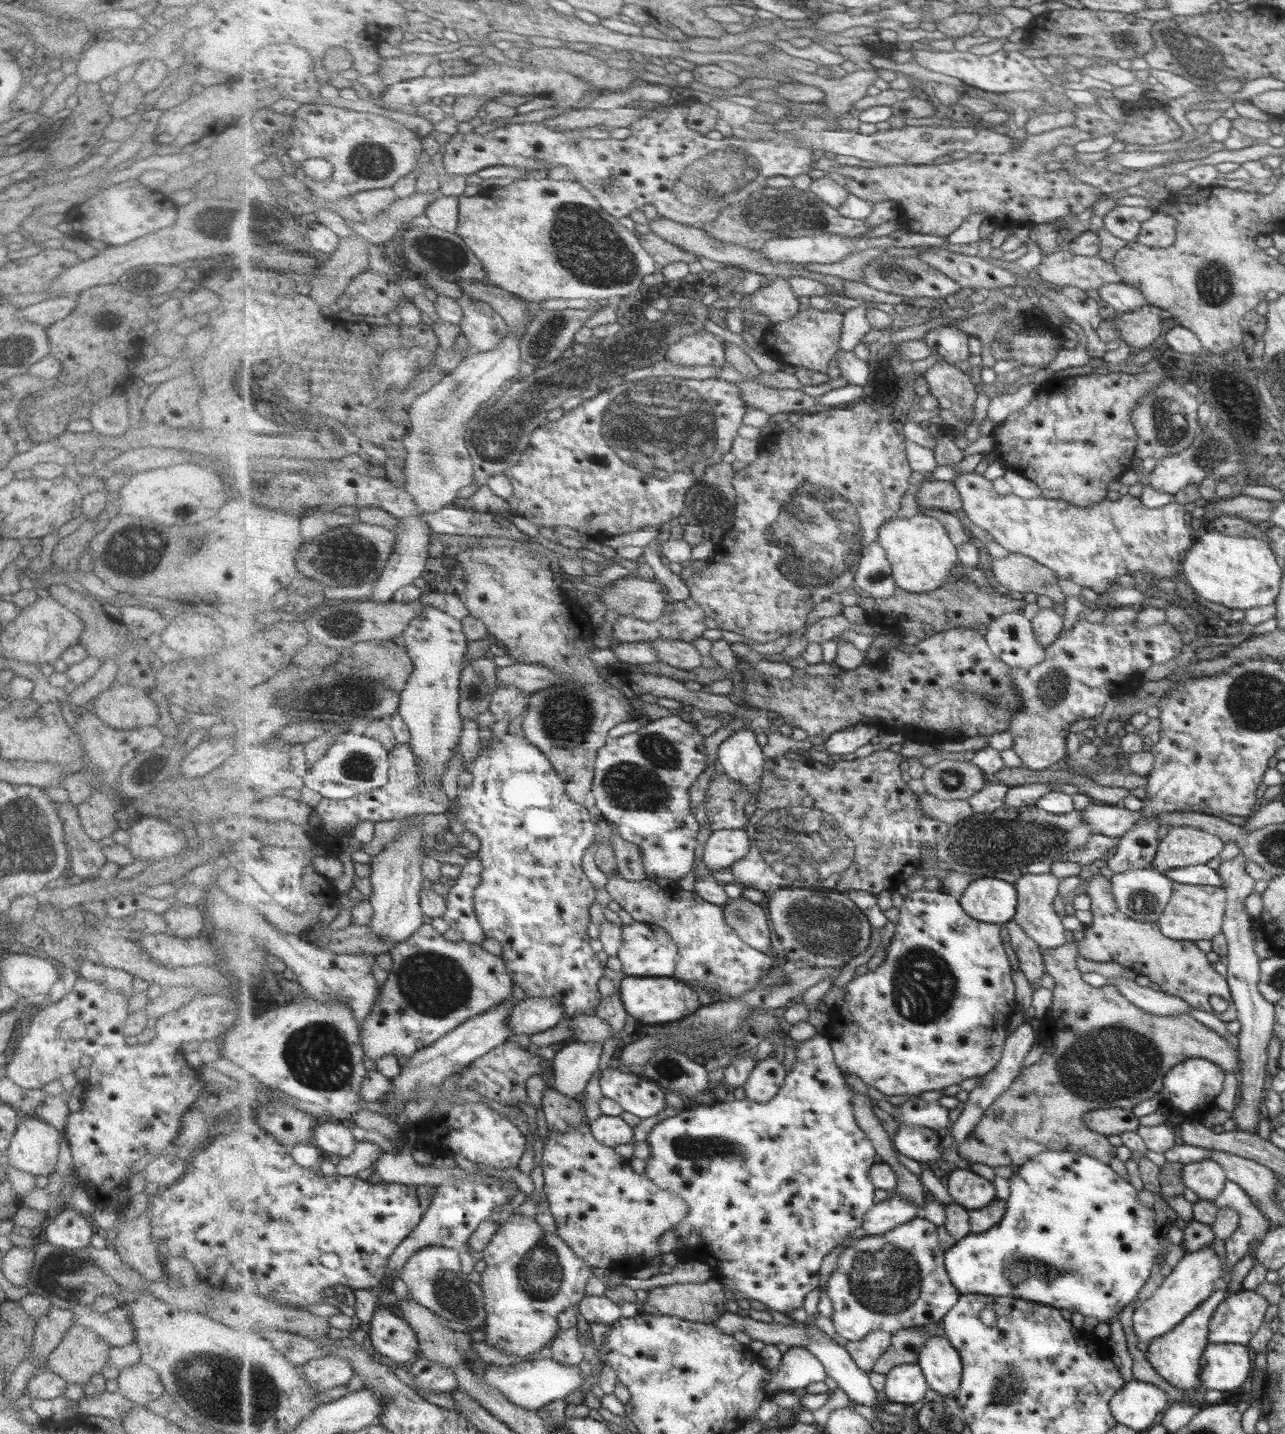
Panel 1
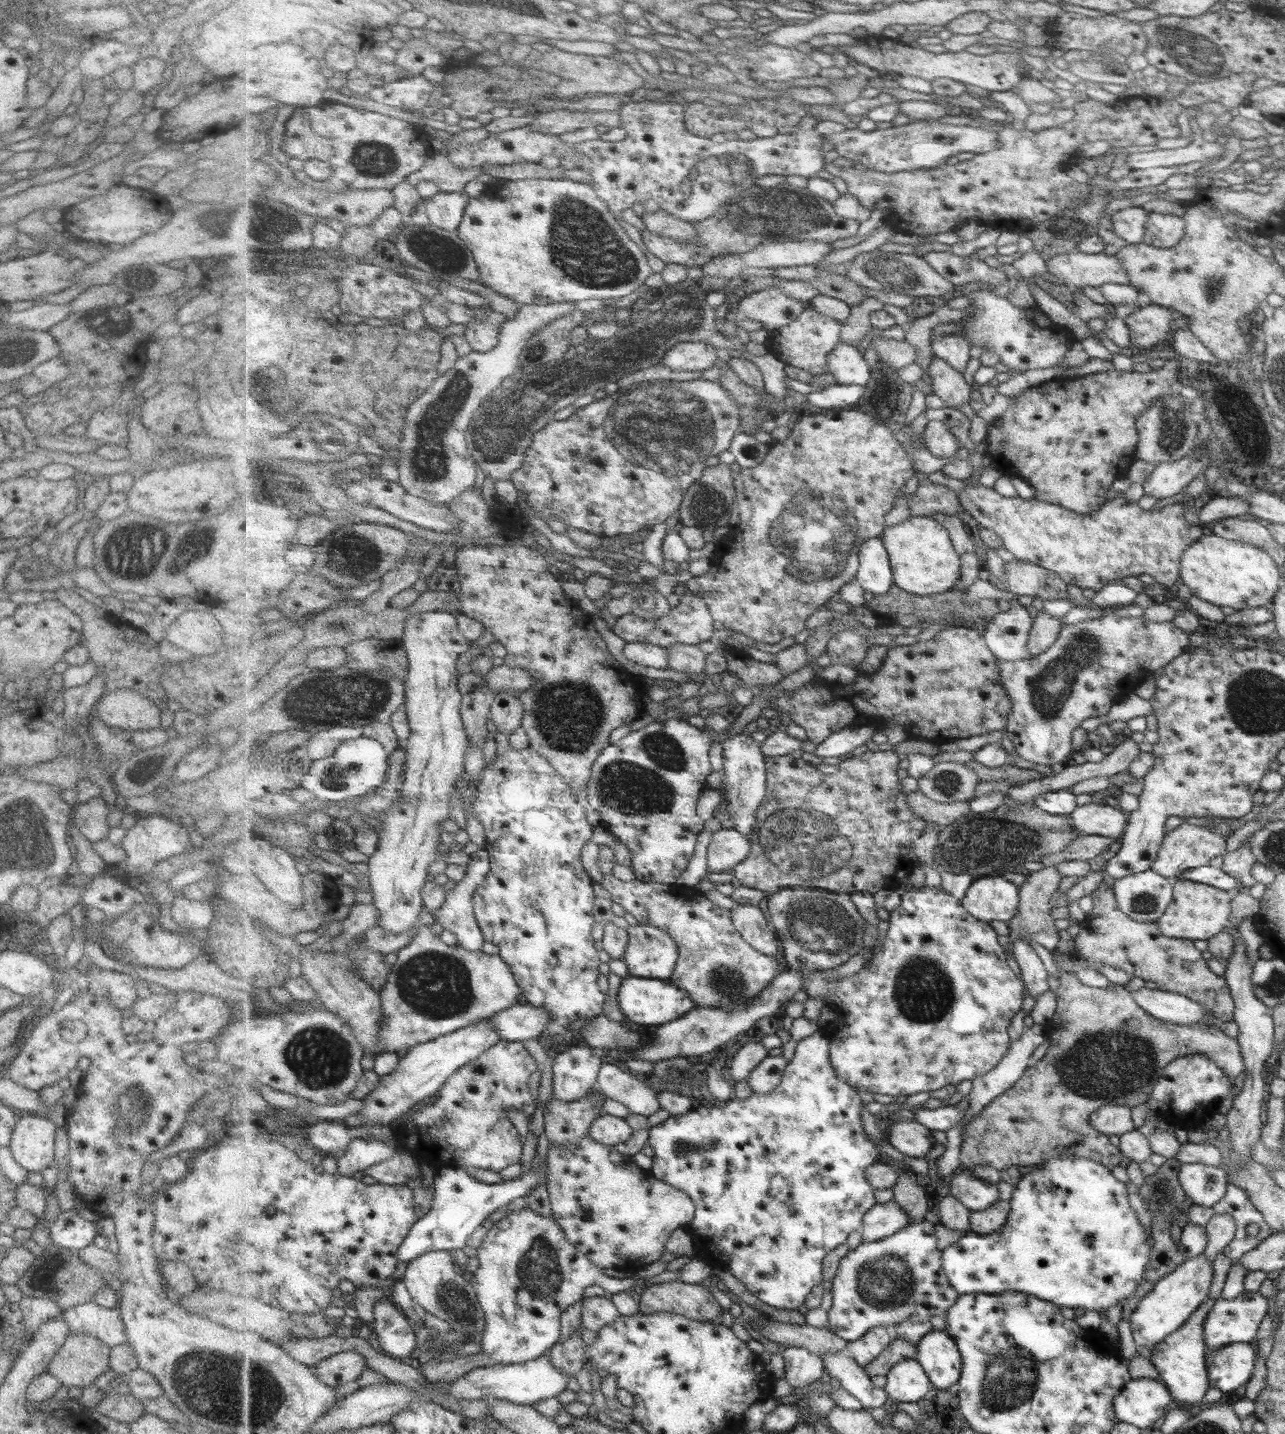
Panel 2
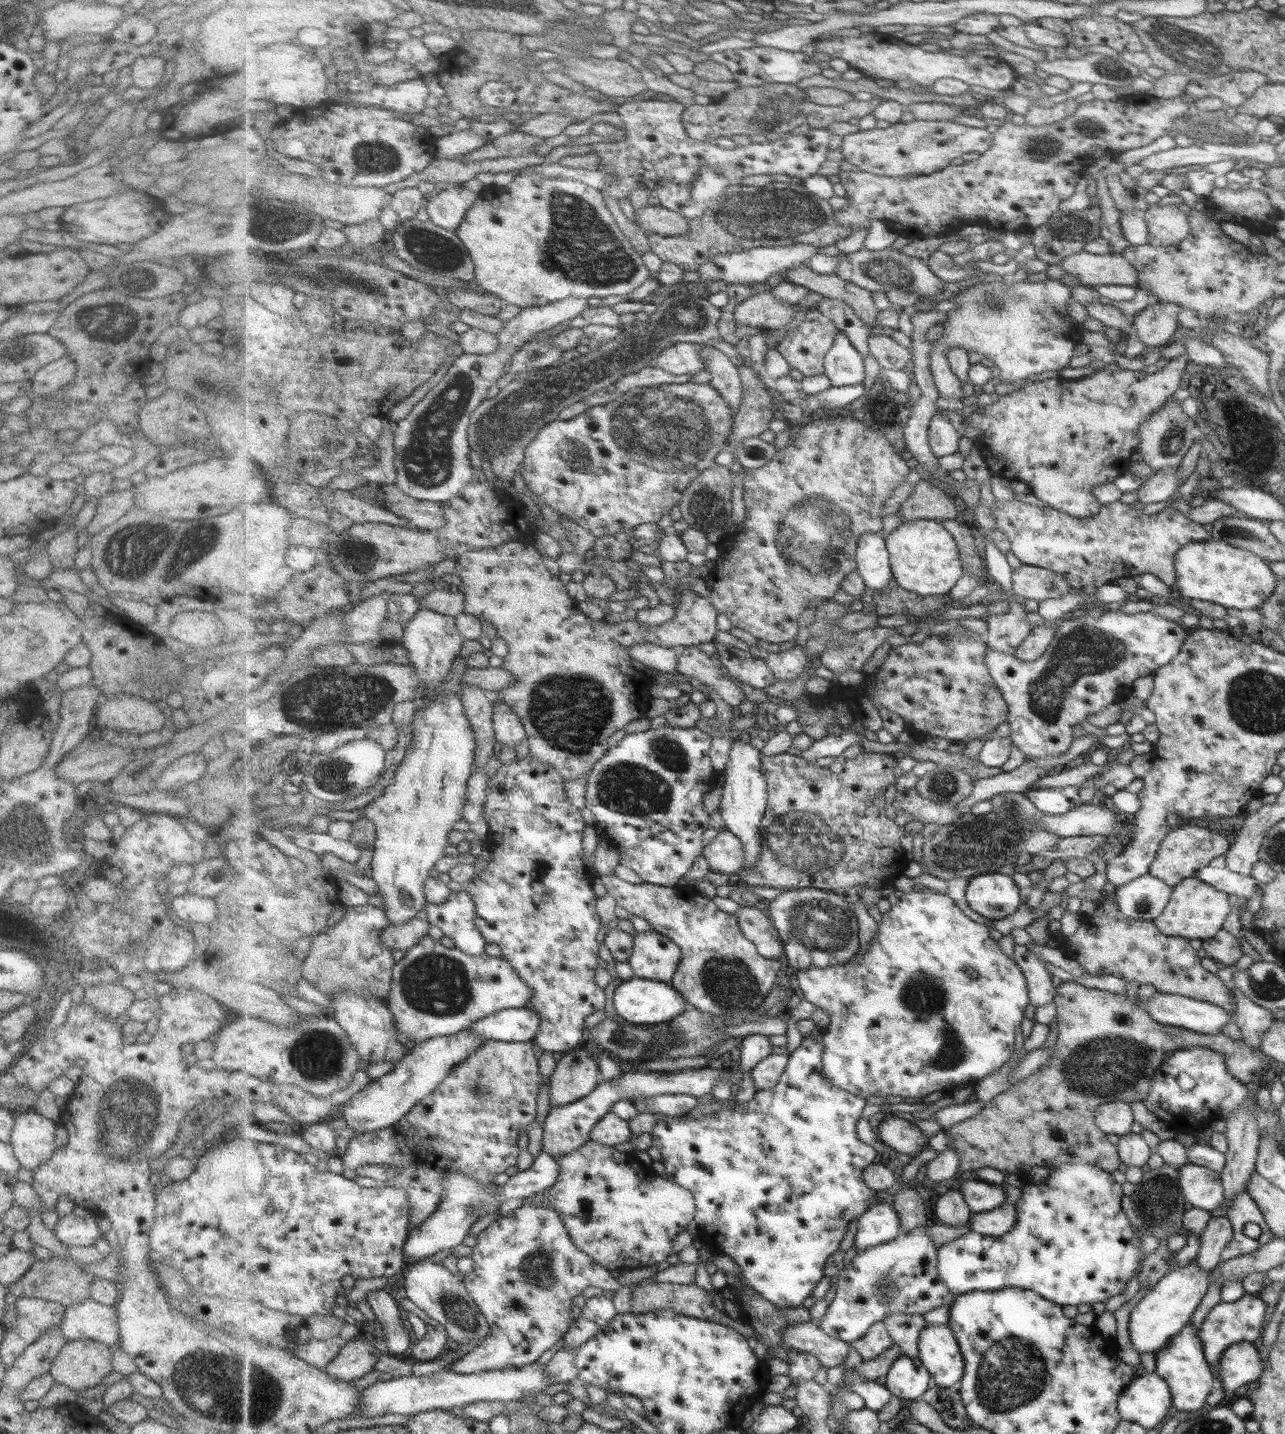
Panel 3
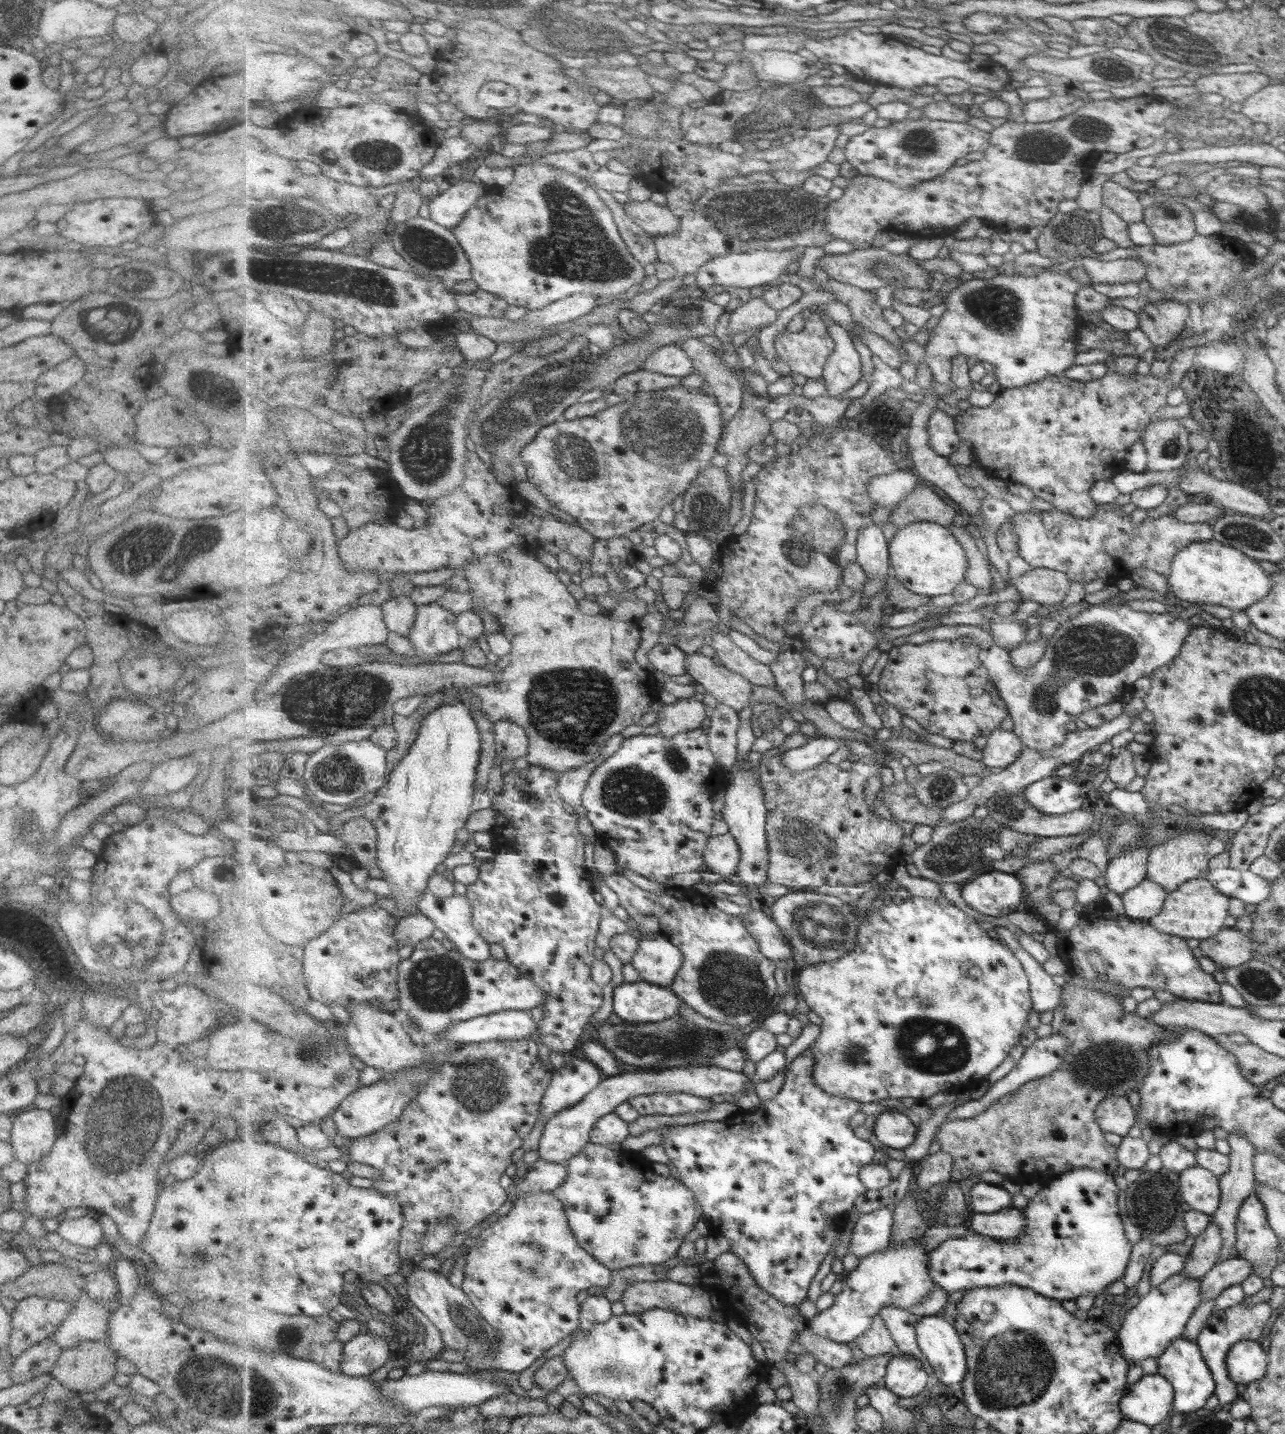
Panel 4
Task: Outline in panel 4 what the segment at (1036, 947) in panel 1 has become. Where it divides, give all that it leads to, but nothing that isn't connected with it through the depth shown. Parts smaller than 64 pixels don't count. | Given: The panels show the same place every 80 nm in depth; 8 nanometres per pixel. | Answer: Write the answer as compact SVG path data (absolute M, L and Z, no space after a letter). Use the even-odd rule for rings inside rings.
M1006 927L996 928L1000 940L1009 944L1010 950L1021 959L1023 966L1028 972L1031 987L1033 988L1033 998L1035 1010L1038 1013L1055 1011L1062 1002L1062 989L1054 983L1052 977L1046 973L1043 962L1038 962L1022 944L1016 936Z

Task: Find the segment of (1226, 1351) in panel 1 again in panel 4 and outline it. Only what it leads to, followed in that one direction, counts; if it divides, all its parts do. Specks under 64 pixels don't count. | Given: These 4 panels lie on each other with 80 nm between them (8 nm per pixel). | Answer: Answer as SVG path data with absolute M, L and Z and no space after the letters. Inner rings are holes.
M1252 1340L1237 1342L1226 1358L1230 1377L1237 1384L1260 1381L1267 1373L1268 1362L1269 1356L1266 1356L1262 1346Z

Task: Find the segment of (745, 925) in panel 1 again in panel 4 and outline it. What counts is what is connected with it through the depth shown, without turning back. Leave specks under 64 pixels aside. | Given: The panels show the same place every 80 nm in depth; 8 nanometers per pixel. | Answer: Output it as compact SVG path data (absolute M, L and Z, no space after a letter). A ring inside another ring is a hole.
M752 910L743 916L748 930L755 935L761 943L762 952L777 963L783 963L788 958L793 958L793 948L780 928L780 925L762 910Z

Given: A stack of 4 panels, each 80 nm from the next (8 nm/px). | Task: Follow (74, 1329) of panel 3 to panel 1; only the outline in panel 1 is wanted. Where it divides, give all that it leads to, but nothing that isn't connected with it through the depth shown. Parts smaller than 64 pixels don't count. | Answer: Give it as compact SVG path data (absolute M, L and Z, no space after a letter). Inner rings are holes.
M77 1306L73 1309L75 1324L94 1330L111 1347L121 1347L132 1344L137 1337L129 1310L118 1306L114 1310L100 1314L91 1306Z

